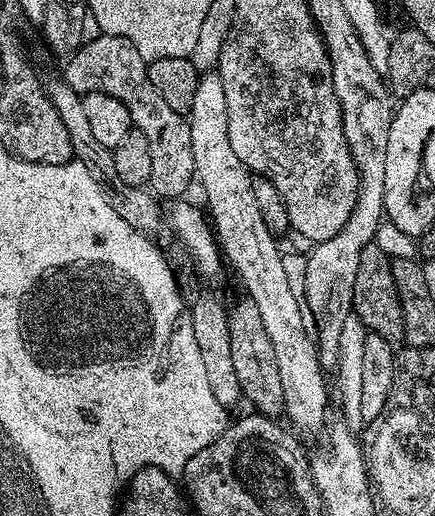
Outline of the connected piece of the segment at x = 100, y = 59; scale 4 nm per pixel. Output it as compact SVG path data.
M97 35L97 38L86 40L76 53L68 58L63 79L77 93L82 95L100 91L115 95L133 120L133 127L141 129L147 135L151 146L151 179L148 188L158 198L177 197L185 193L195 181L193 168L195 155L191 155L191 127L186 114L173 110L163 100L163 95L155 91L155 83L149 78L149 66L144 57L135 51L127 39Z

